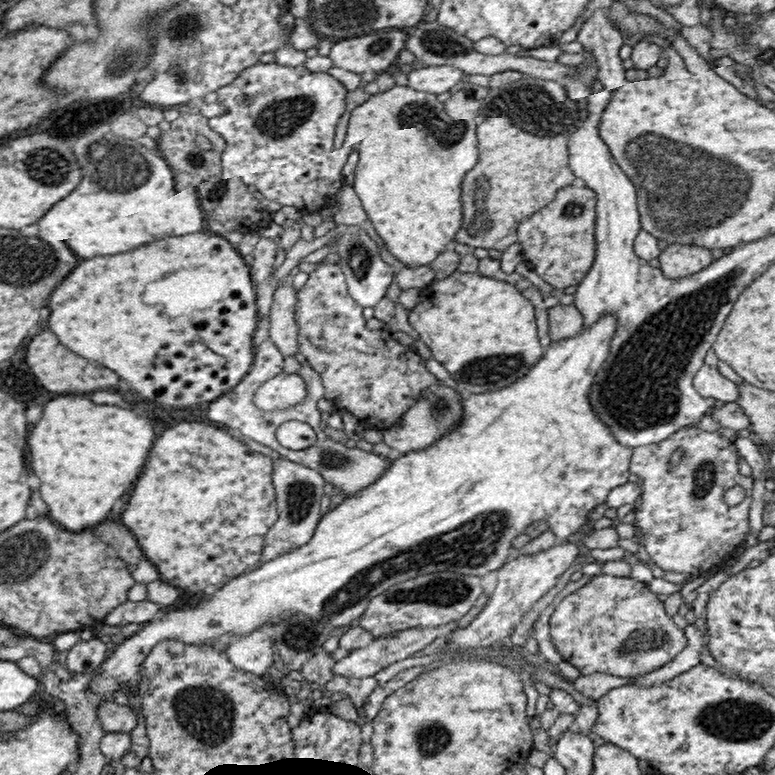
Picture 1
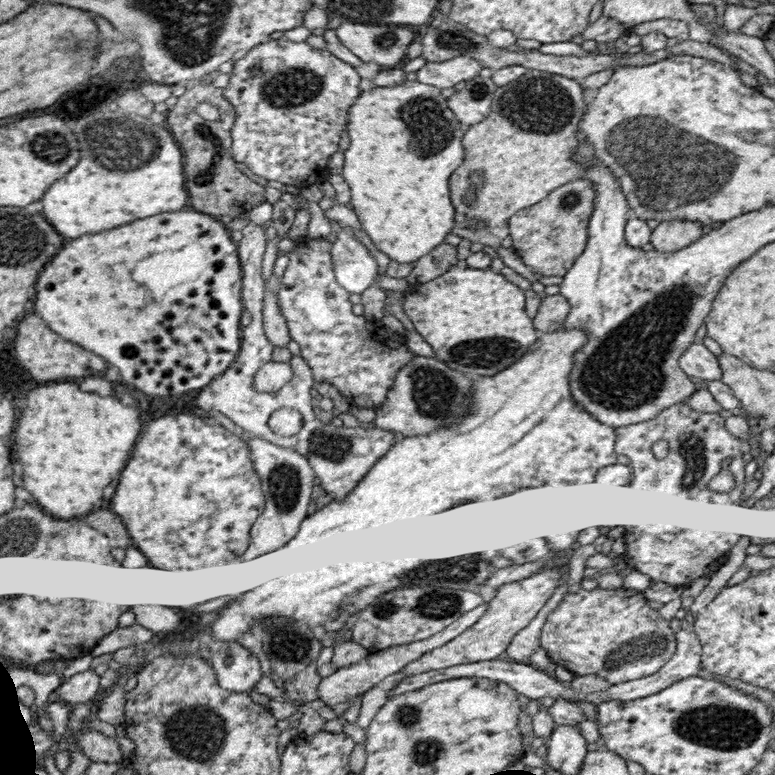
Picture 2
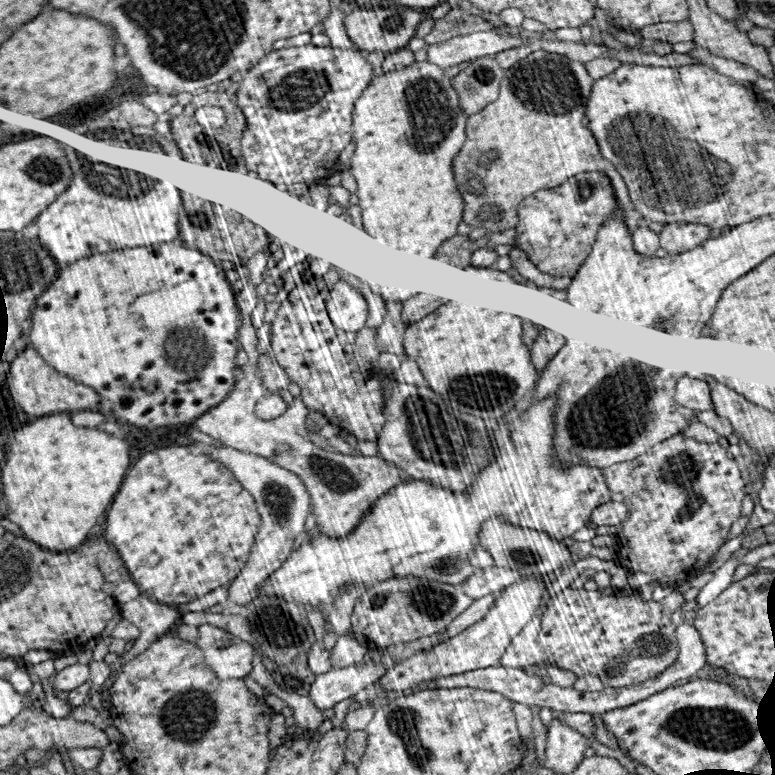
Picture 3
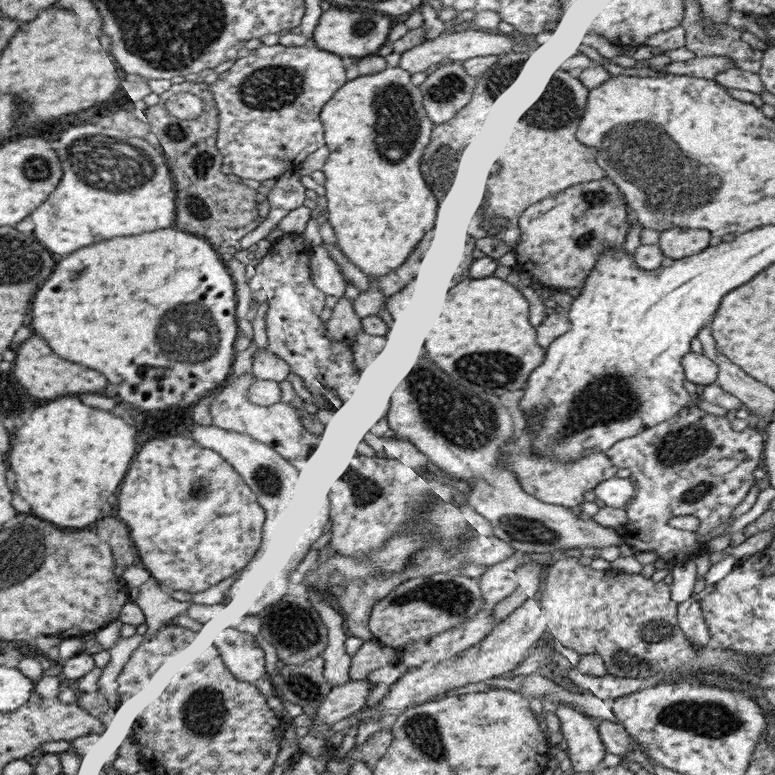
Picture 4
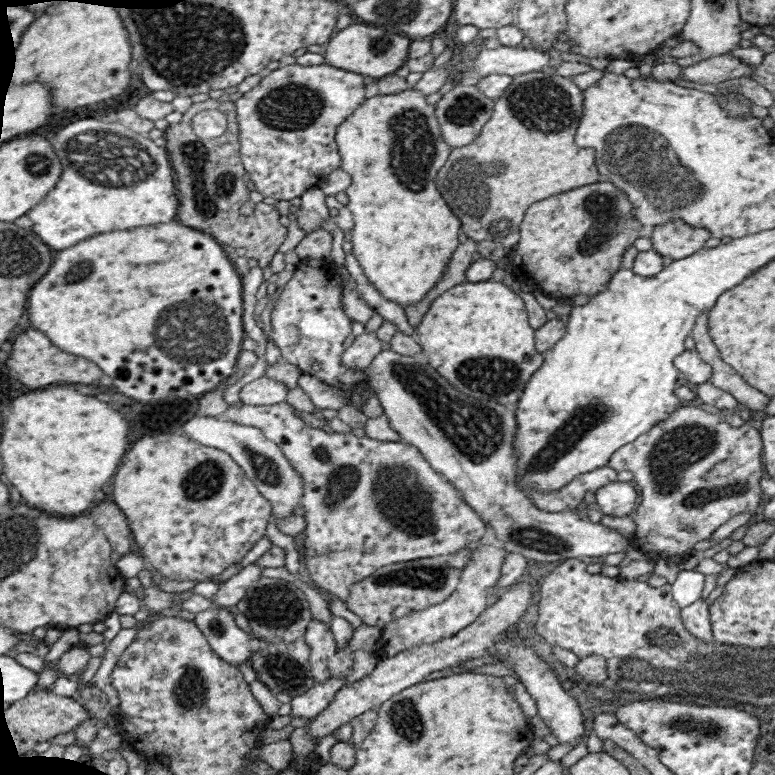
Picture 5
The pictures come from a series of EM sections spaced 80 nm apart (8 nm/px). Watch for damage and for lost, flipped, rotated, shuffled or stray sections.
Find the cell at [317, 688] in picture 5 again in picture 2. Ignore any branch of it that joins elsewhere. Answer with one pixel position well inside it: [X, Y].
[352, 680]

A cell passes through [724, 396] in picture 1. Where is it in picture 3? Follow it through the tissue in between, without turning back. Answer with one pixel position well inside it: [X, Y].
[695, 395]

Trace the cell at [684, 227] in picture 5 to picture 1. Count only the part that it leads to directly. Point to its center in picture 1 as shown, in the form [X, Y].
[676, 261]

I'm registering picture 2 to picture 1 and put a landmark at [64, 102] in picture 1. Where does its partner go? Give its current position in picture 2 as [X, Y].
[72, 82]

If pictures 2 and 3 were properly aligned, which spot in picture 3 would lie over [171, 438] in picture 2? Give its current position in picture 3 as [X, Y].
[165, 468]

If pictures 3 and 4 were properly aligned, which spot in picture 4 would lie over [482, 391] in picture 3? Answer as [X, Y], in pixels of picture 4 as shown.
[488, 368]

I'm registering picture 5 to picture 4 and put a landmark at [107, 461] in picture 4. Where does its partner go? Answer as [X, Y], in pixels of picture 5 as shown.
[103, 453]

